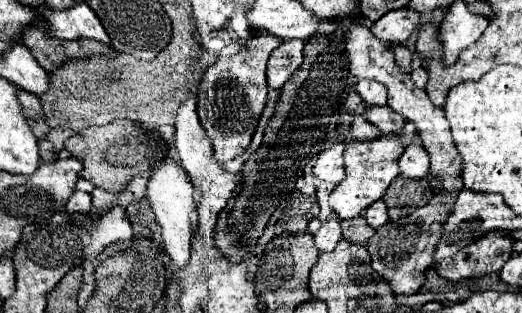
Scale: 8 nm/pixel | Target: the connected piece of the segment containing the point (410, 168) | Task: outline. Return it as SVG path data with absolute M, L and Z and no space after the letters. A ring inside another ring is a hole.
M414 139L412 145L400 157L400 173L412 175L412 179L420 179L428 175L428 167L430 167L430 157L424 145L418 139Z

